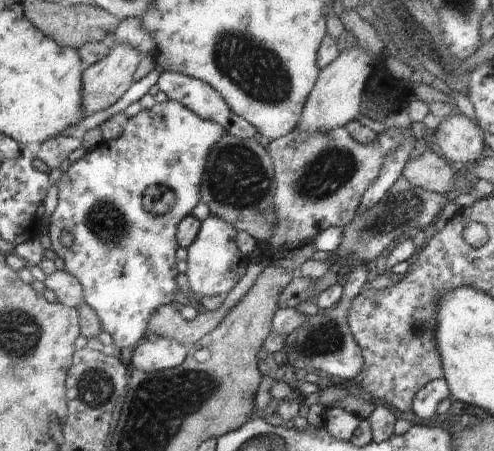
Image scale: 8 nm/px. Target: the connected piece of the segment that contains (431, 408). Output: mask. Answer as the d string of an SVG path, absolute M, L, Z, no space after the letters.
M435 379L418 390L412 402L412 409L421 419L430 421L438 413L438 406L446 399L450 399L450 390L446 380Z

